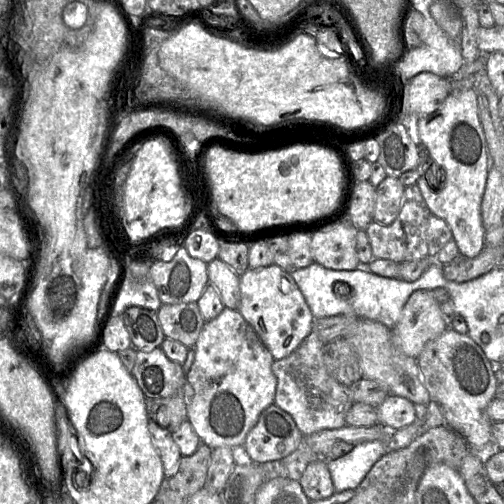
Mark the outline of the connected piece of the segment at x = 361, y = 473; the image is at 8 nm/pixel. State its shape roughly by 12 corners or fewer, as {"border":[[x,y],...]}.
{"border":[[387,437],[328,461],[335,491],[355,490],[386,452]]}

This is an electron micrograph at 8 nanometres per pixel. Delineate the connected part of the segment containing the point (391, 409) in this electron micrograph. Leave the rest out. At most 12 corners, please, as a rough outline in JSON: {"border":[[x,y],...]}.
{"border":[[389,395],[377,406],[377,423],[389,430],[417,420],[414,403]]}

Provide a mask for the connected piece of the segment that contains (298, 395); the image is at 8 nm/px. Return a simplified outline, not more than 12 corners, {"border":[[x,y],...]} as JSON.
{"border":[[312,330],[274,360],[274,405],[303,435],[346,425],[353,402]]}

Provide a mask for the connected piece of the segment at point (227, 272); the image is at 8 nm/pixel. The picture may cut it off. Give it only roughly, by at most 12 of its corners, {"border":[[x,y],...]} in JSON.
{"border":[[218,257],[209,284],[223,305],[238,310],[240,277]]}

